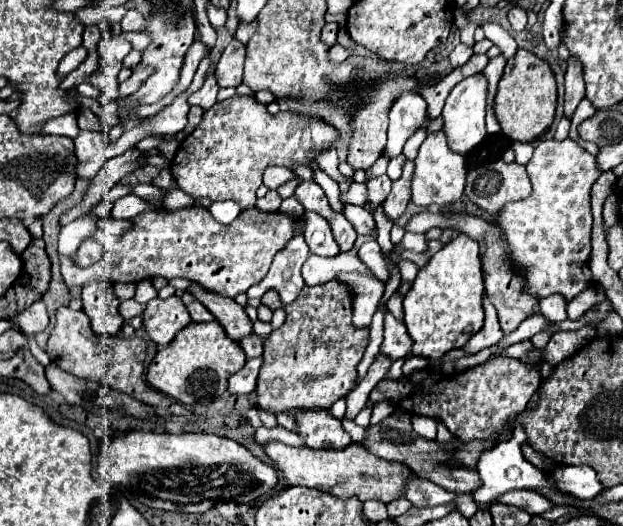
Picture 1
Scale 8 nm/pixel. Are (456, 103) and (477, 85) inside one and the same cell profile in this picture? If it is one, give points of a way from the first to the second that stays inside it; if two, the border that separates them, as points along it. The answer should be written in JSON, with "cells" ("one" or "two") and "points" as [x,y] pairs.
{"cells":"one","points":[[466,96]]}

